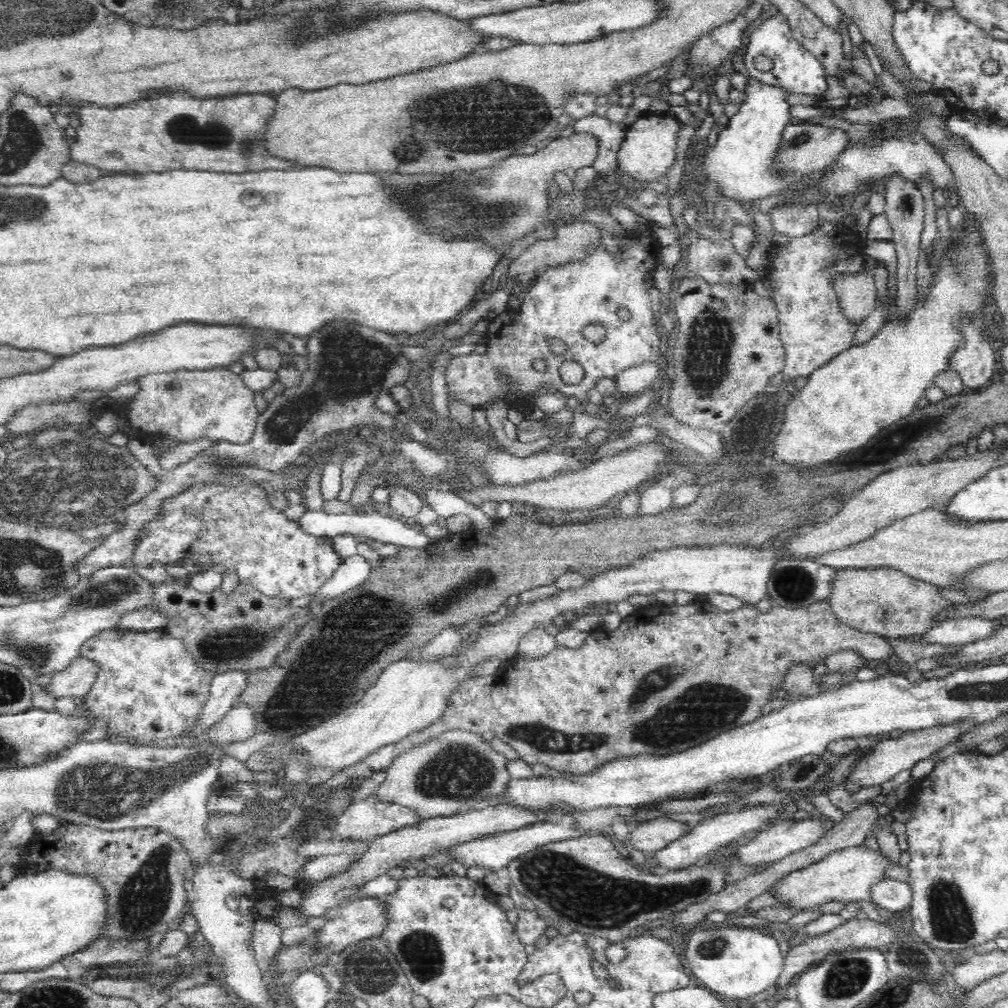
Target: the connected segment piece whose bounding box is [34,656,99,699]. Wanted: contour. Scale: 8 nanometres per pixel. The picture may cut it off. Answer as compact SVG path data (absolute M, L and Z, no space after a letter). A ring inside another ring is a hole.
M79 656L64 670L53 673L46 688L34 687L34 692L44 689L55 699L66 696L82 698L91 691L98 671L99 666L93 660Z

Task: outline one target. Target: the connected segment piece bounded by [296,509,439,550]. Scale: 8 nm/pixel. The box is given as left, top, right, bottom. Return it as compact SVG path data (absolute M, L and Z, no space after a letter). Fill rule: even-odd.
M322 509L318 511L306 511L303 516L296 520L296 523L300 525L300 528L304 532L319 536L319 537L330 537L341 534L351 534L351 535L362 535L365 537L373 538L381 543L394 543L396 546L404 546L405 548L416 548L422 550L426 548L429 544L435 544L439 541L439 537L432 537L430 535L424 534L420 528L409 526L400 521L400 519L394 519L390 516L383 516L377 511L374 512L350 512L344 514L328 514Z

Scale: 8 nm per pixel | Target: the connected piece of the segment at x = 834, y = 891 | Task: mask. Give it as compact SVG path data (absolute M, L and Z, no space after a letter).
M864 845L851 846L831 852L822 860L780 878L772 894L780 900L790 902L792 904L790 908L812 908L826 900L842 900L842 903L845 904L850 900L854 900L854 903L872 902L872 888L877 884L876 882L887 878L886 870L894 865L880 851L864 847Z

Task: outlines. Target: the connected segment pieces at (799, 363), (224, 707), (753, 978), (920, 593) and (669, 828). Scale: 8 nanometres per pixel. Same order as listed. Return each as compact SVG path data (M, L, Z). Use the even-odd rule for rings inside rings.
M839 225L837 234L832 237L819 226L804 236L774 245L768 255L766 270L774 293L770 298L779 313L781 344L786 354L782 371L786 381L810 376L826 362L852 347L856 325L841 310L838 294L833 288L833 279L837 273L824 270L842 260L850 260L852 252L862 253L862 242L854 233L854 228Z
M230 670L214 676L210 687L210 696L200 710L200 720L196 726L186 734L186 736L197 737L206 729L215 725L236 704L239 695L248 682L247 672L237 672Z
M714 925L707 930L695 931L690 935L686 950L686 962L696 980L723 998L746 998L766 990L780 978L784 954L778 941L765 930L735 925Z
M839 569L831 582L831 593L827 596L833 613L842 622L865 633L887 638L906 638L915 634L926 634L940 624L936 619L946 608L958 606L940 595L938 586L907 577L896 569Z
M658 818L648 822L633 824L629 835L632 848L647 854L665 849L671 842L689 834L692 827L667 818Z

